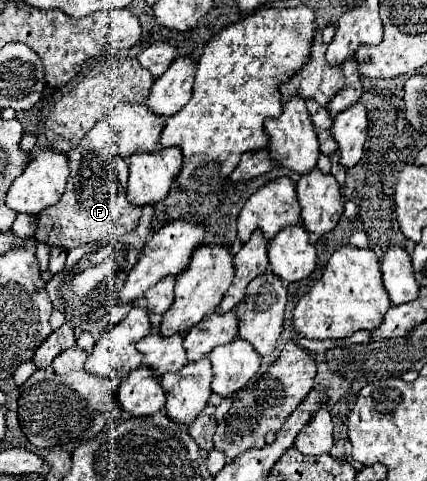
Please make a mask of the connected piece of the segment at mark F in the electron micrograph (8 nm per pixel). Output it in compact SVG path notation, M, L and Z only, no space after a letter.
M99 117L95 127L79 141L79 145L67 155L69 157L69 179L67 189L59 203L43 209L39 213L39 227L35 233L37 241L73 249L99 237L119 237L131 231L141 209L127 199L127 175L129 167L117 153L115 133L109 125L109 117Z

